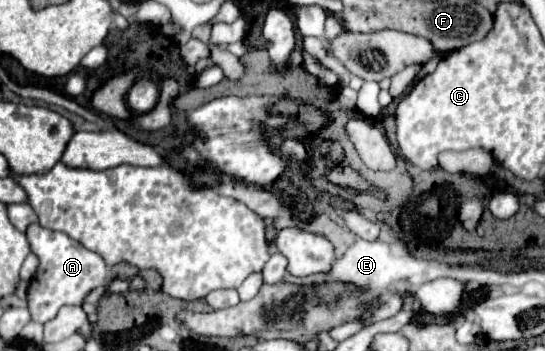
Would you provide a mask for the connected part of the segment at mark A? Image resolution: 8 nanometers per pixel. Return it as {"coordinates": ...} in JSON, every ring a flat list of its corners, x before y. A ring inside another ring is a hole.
{"coordinates":[[31,225,27,229,27,239,31,243,31,251,39,257,39,269,29,285,29,311,33,321,45,323,53,319,63,305,81,305,85,295,103,285,107,279,107,265,103,263,103,257,85,249,65,233]]}

